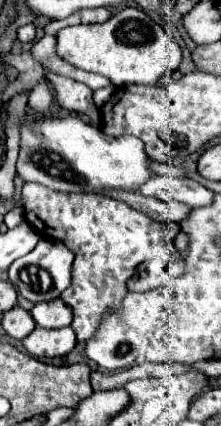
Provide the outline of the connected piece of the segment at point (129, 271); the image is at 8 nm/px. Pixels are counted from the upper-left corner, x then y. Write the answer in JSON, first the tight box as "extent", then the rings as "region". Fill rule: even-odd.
{"extent":[21,182,183,342],"region":[[[25,182],[21,190],[25,218],[41,236],[61,240],[73,254],[71,286],[61,292],[61,300],[71,306],[71,328],[79,342],[89,342],[103,322],[105,314],[117,312],[121,300],[127,294],[125,282],[135,274],[137,266],[148,260],[177,258],[183,260],[173,242],[179,234],[179,224],[159,224],[149,220],[139,210],[133,210],[125,202],[119,202],[101,194],[67,194],[55,192],[37,182]]]}

